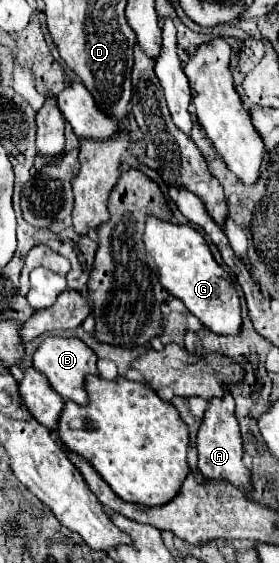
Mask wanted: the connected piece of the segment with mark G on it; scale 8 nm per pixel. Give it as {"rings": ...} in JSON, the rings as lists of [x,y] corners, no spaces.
{"rings":[[[147,216],[143,244],[147,250],[147,264],[159,276],[163,288],[179,298],[185,308],[197,316],[203,326],[215,334],[237,334],[241,328],[241,306],[237,284],[213,258],[203,234],[191,226],[171,224],[157,216]]]}

